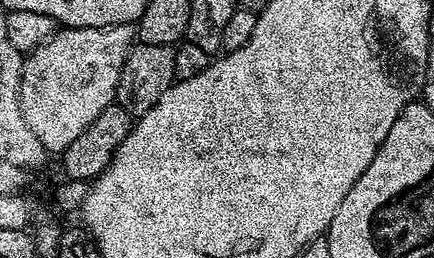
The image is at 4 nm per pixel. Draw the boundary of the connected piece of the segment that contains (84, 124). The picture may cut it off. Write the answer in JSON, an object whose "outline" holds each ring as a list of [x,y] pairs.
{"outline":[[[131,25],[102,28],[73,26],[57,29],[51,38],[25,57],[18,91],[20,107],[22,116],[26,116],[26,124],[30,124],[30,132],[42,140],[45,150],[62,152],[70,148],[70,144],[74,144],[74,140],[78,140],[78,136],[82,136],[82,132],[86,132],[86,128],[98,120],[101,112],[115,103],[118,80],[133,45],[134,30]]]}

